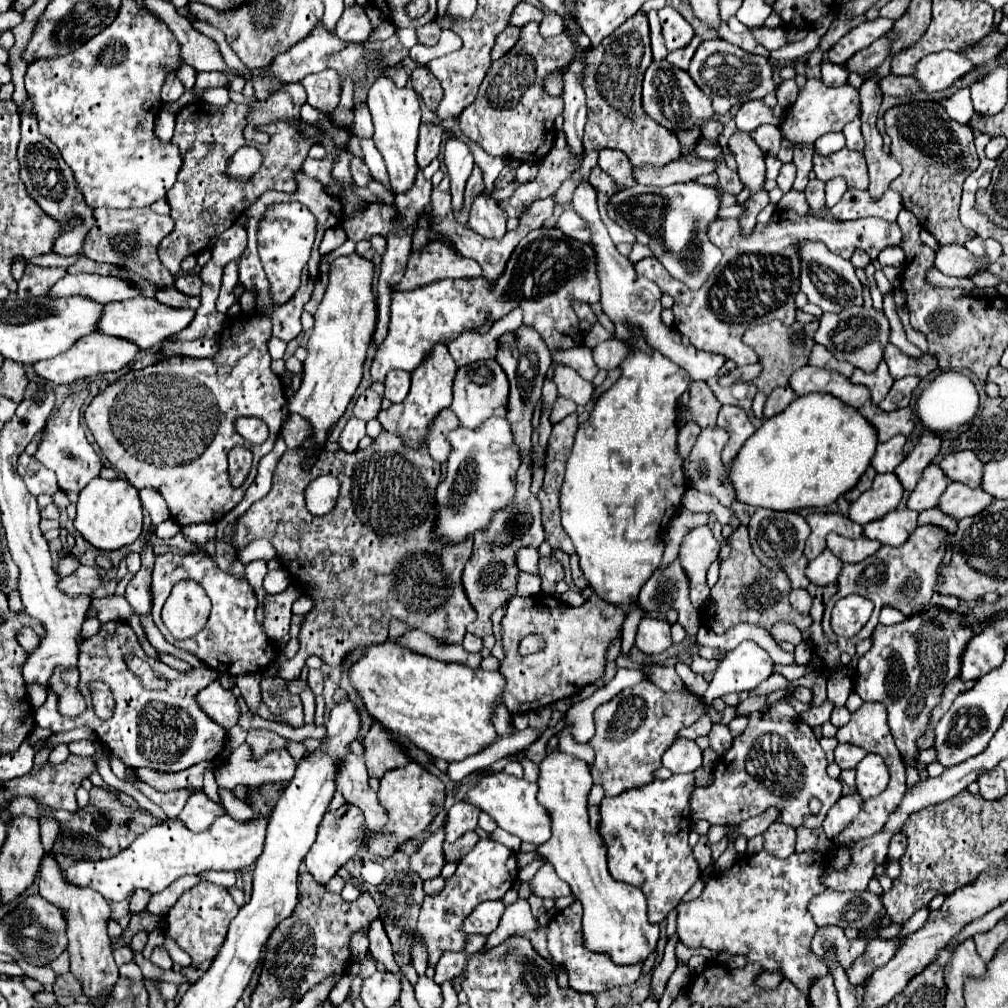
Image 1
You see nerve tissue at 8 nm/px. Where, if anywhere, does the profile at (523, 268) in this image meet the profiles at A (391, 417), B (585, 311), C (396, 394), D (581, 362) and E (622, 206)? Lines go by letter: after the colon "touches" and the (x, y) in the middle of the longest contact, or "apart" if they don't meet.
A: touches (428, 355)
B: touches (573, 309)
C: touches (393, 369)
D: touches (566, 347)
E: apart

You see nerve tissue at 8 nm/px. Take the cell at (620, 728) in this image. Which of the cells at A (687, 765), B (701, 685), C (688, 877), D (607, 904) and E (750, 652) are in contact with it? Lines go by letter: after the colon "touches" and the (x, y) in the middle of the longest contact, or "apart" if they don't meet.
A: touches (665, 751)
B: touches (694, 693)
C: touches (629, 789)
D: touches (591, 776)
E: touches (706, 703)

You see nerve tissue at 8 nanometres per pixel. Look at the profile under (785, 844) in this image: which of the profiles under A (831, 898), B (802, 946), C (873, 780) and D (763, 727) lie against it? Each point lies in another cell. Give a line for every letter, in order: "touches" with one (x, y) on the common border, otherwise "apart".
A: apart
B: touches (777, 855)
C: apart
D: touches (786, 824)

